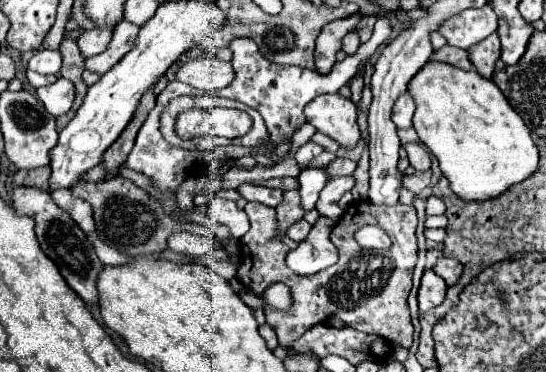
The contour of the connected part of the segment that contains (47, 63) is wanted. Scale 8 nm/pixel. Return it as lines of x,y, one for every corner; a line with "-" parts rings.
38,50
28,62
28,70
34,70
38,74
56,74
60,70
60,52

